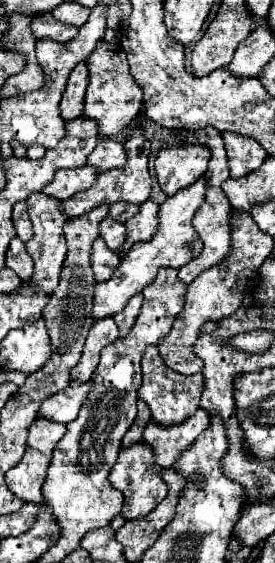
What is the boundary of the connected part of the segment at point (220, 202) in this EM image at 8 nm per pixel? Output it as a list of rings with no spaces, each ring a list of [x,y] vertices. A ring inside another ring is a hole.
[[[206,128],[206,130],[196,130],[196,132],[186,132],[182,130],[182,134],[186,136],[186,142],[202,142],[206,146],[210,146],[210,152],[212,152],[212,158],[210,158],[210,164],[208,164],[208,182],[206,182],[206,202],[202,204],[202,208],[196,212],[194,216],[194,228],[202,240],[202,252],[192,258],[188,264],[184,264],[182,268],[178,268],[178,278],[186,284],[190,284],[200,272],[204,272],[206,268],[222,262],[222,258],[226,258],[226,252],[230,250],[230,212],[232,212],[232,206],[222,190],[222,182],[228,180],[228,166],[226,166],[226,150],[222,146],[222,136],[218,130],[214,128]]]

